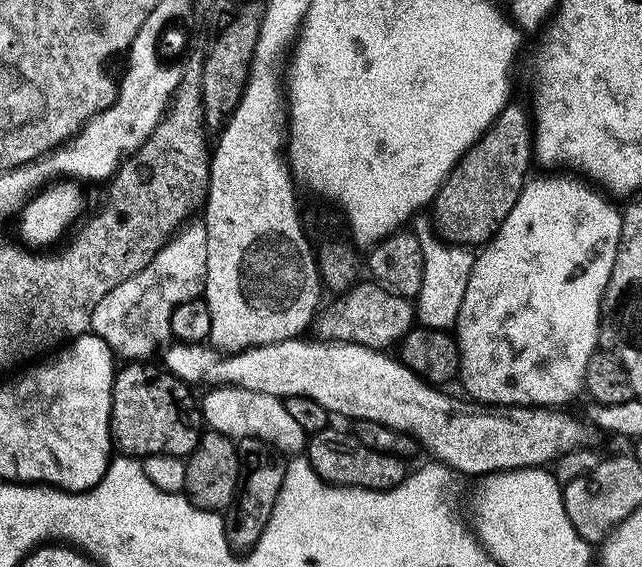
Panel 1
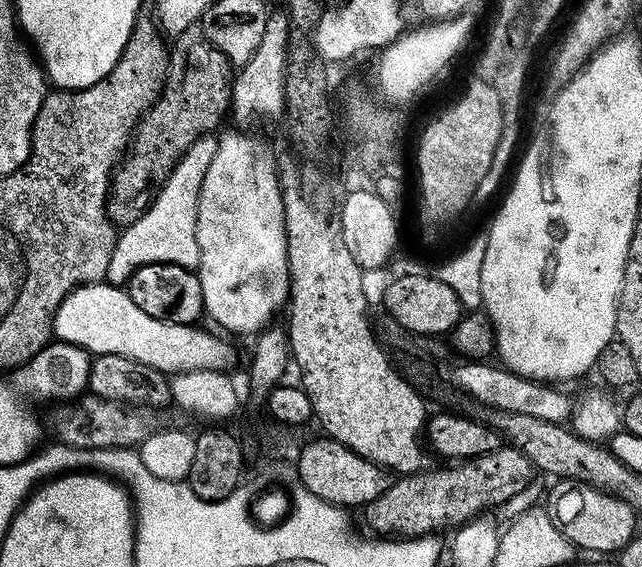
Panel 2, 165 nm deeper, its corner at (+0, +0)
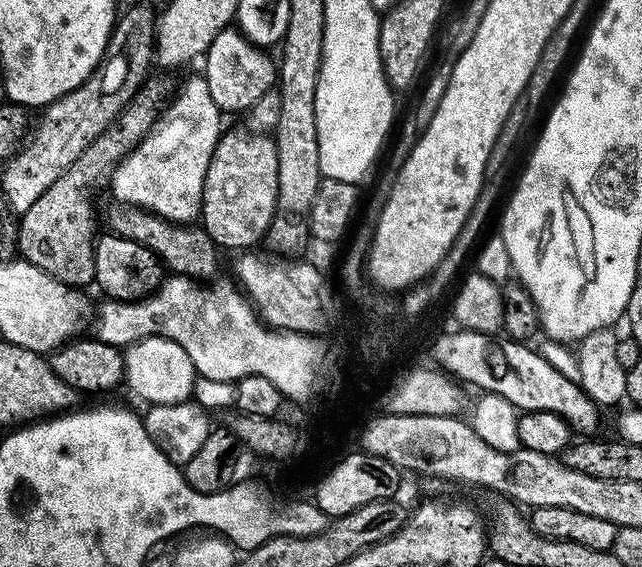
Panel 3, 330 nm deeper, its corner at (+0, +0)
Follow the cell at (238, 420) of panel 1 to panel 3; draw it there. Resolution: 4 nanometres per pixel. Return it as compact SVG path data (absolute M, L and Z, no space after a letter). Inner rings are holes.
M150 336L127 346L124 352L124 379L127 387L132 387L133 394L148 400L149 405L183 404L193 399L198 373L190 362L190 354L186 354L178 342Z

